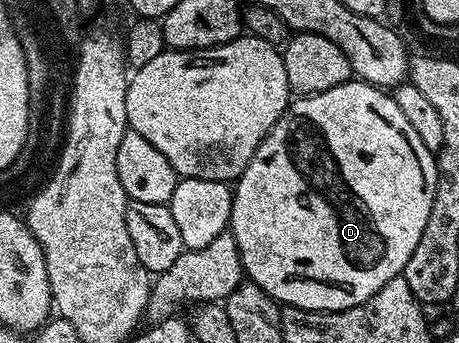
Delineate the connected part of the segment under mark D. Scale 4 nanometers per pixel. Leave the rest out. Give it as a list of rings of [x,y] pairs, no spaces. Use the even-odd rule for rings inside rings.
[[[352,81],[333,89],[325,89],[325,93],[296,98],[284,111],[277,125],[273,125],[265,141],[261,141],[257,153],[253,153],[249,165],[240,173],[233,187],[229,230],[237,241],[244,276],[283,307],[300,307],[306,311],[344,311],[369,301],[369,297],[373,297],[373,293],[377,293],[391,279],[400,278],[409,257],[413,257],[413,249],[417,249],[417,241],[421,241],[421,233],[425,233],[429,209],[433,209],[438,176],[436,156],[427,148],[425,141],[417,137],[417,129],[409,125],[405,113],[397,109],[394,94],[384,88],[374,87],[372,83]]]

